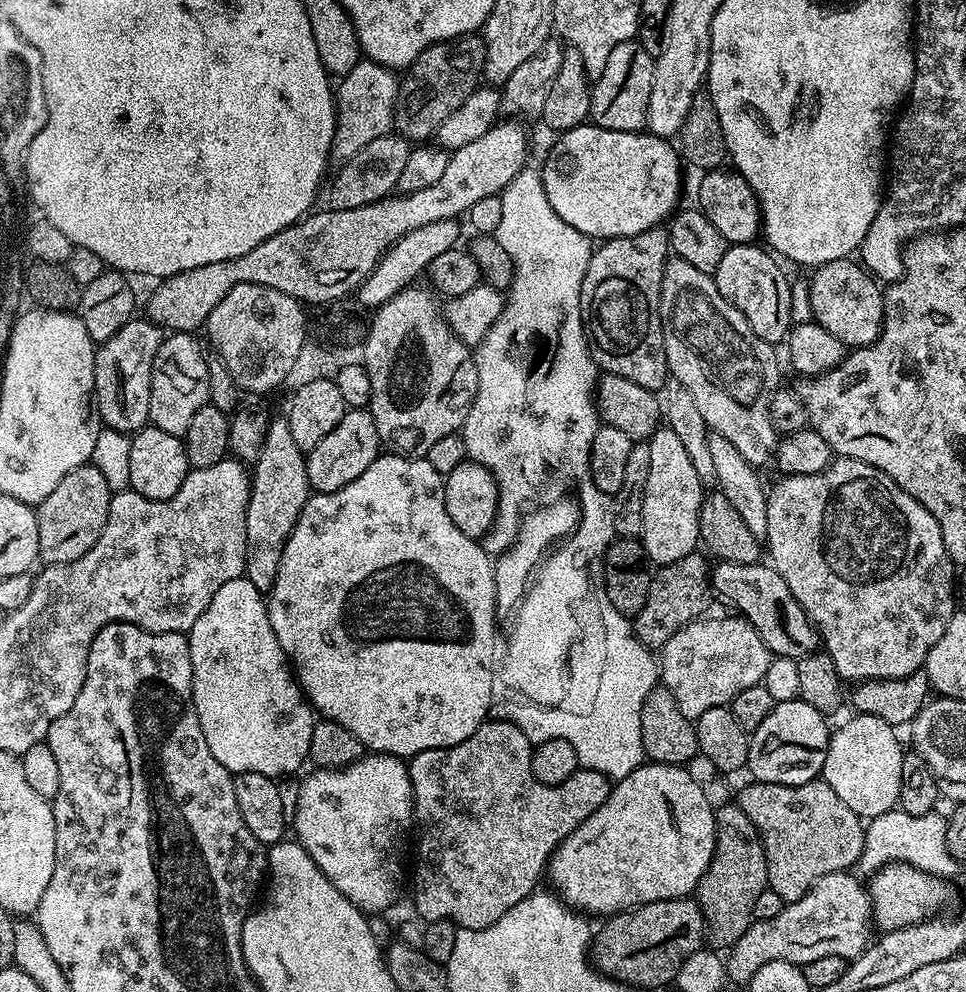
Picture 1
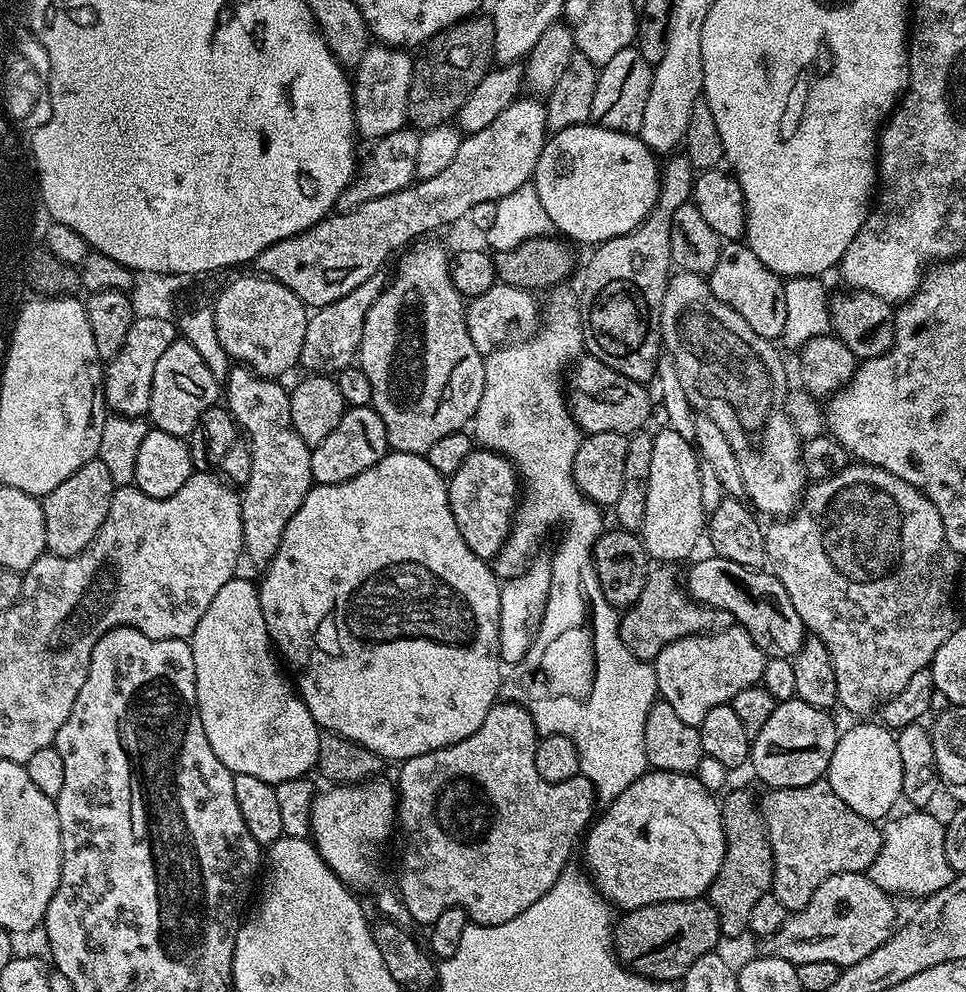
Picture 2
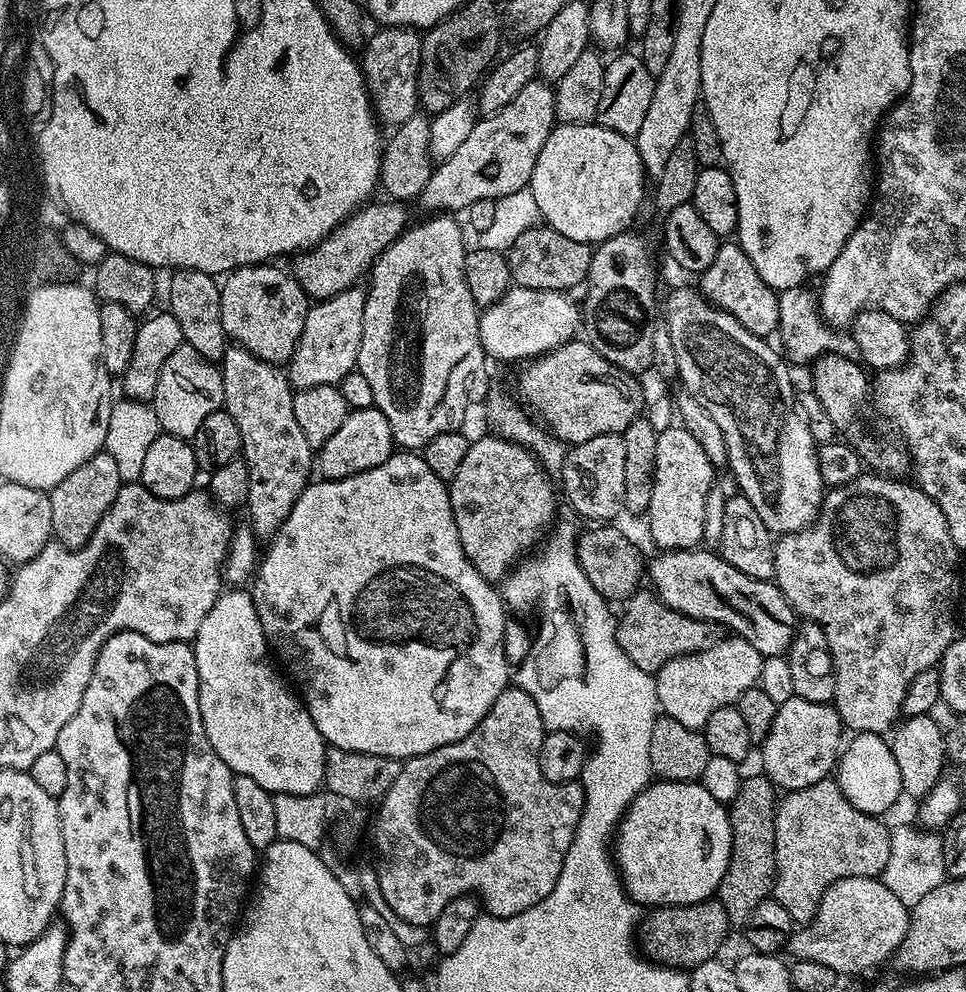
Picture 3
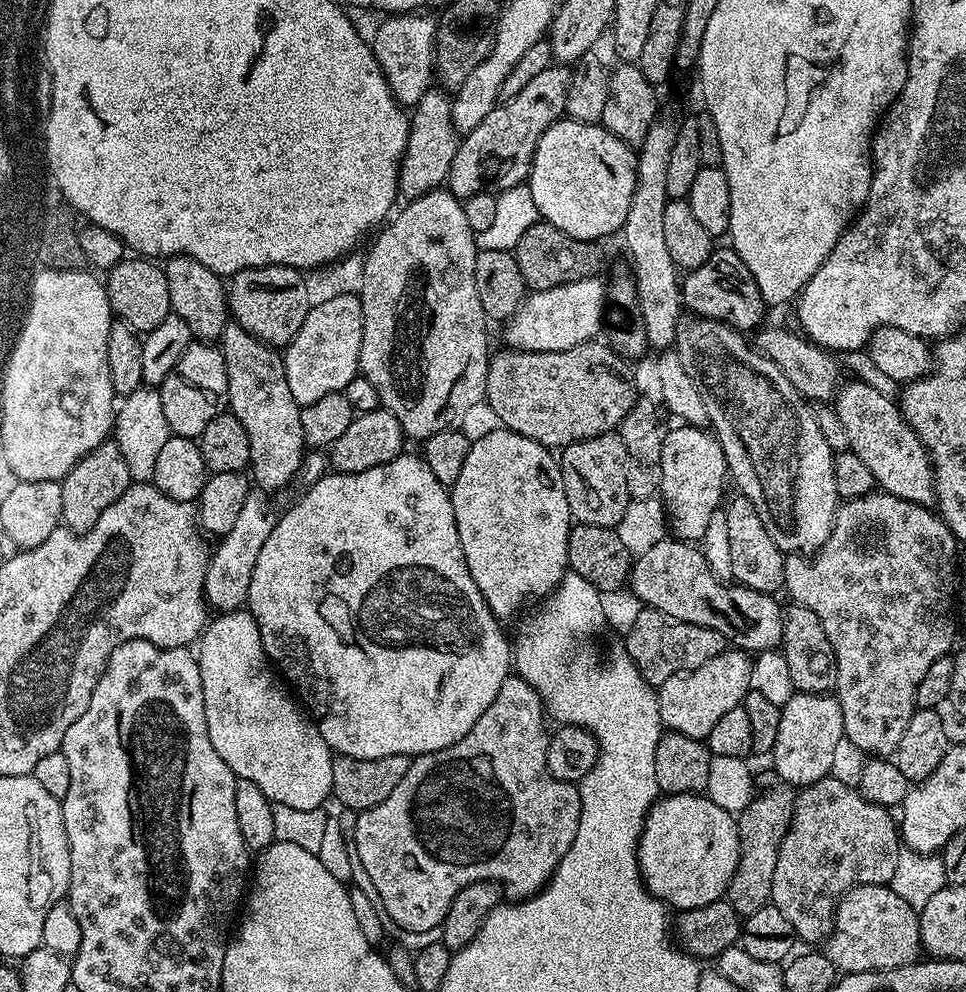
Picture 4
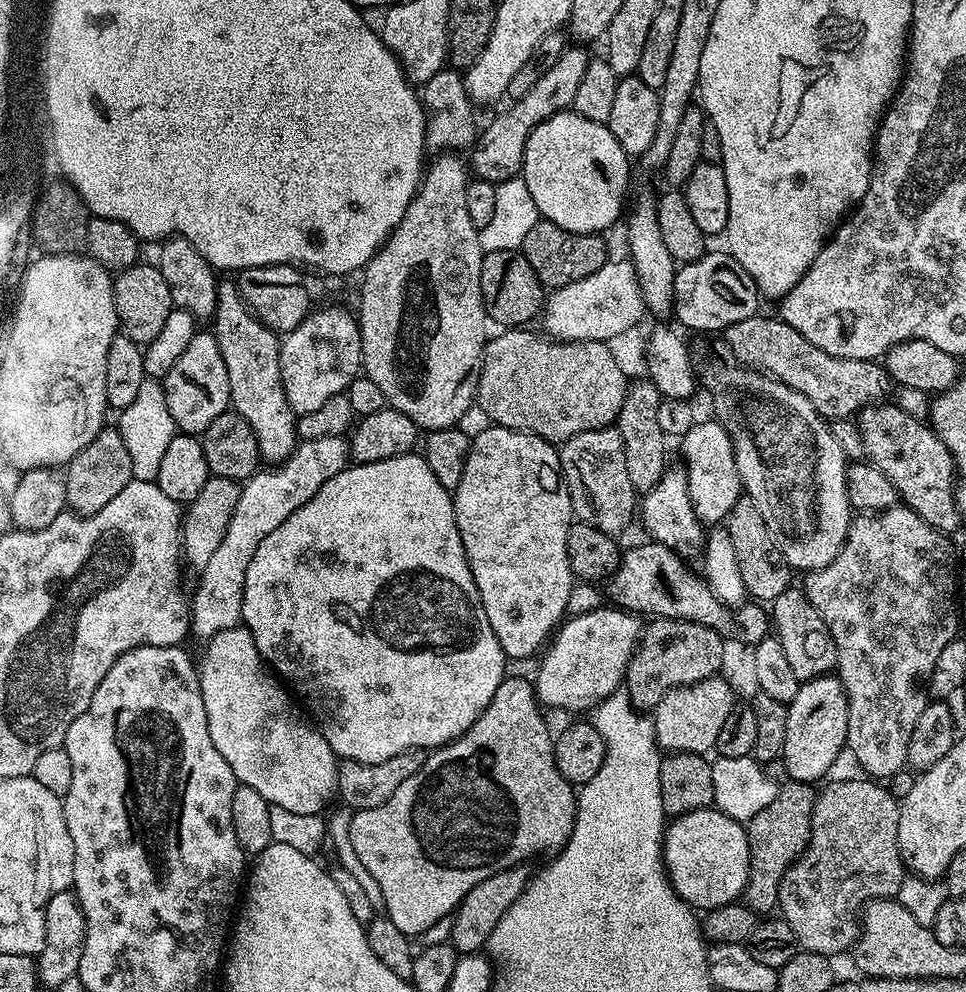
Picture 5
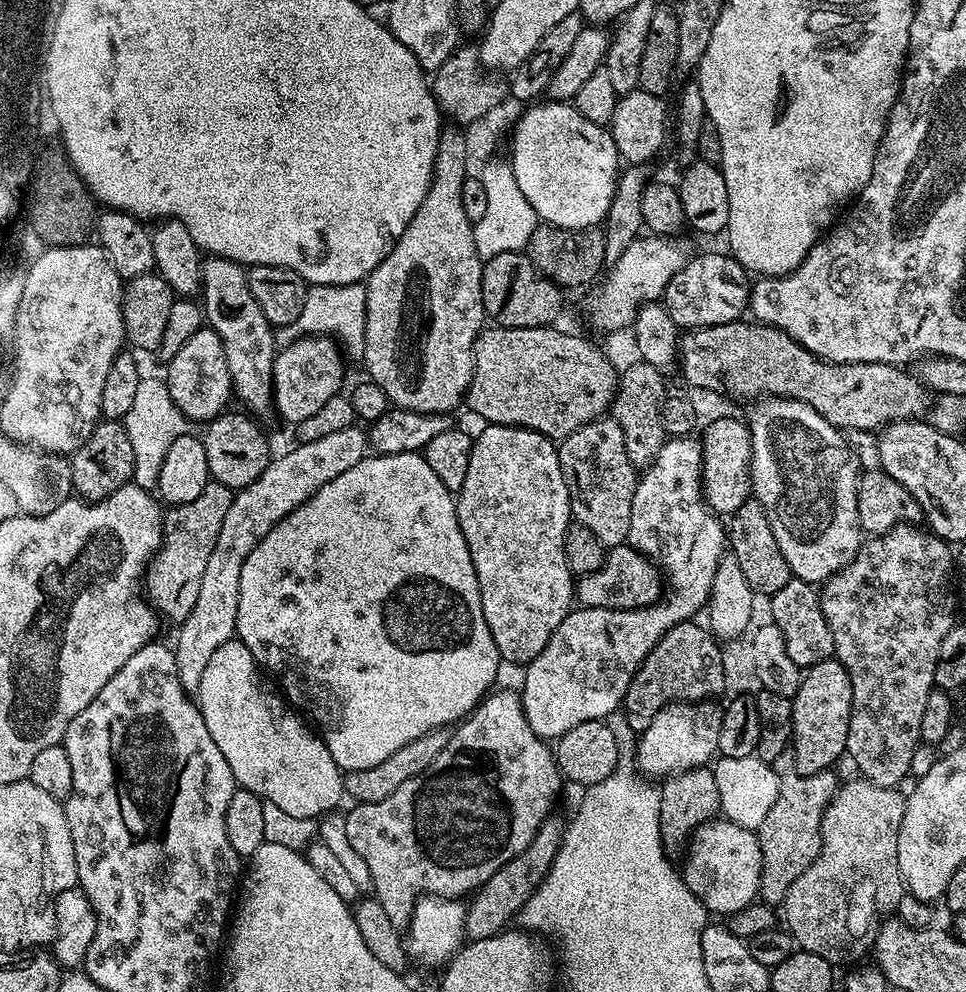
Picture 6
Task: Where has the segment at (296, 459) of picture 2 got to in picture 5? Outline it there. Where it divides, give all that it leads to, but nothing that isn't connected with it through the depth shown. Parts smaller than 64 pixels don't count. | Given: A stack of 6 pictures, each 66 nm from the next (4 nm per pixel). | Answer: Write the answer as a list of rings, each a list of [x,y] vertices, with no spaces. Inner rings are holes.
[[[221,279],[217,283],[218,302],[210,324],[218,342],[218,350],[222,350],[222,362],[226,362],[226,378],[230,378],[230,404],[239,416],[250,422],[250,430],[254,430],[254,438],[258,438],[260,459],[265,465],[280,464],[295,450],[298,437],[296,435],[295,412],[290,410],[290,402],[286,402],[286,392],[282,386],[282,366],[280,365],[281,337],[271,332],[265,324],[248,308],[248,304],[240,296],[239,287],[228,280]]]

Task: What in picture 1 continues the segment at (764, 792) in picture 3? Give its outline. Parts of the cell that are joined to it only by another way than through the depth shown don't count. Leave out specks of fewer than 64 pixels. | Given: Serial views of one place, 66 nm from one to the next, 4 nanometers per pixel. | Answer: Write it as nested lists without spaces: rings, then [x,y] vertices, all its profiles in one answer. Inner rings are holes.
[[[739,803],[724,804],[715,809],[716,845],[710,866],[706,874],[698,882],[694,899],[699,904],[706,936],[711,947],[716,950],[728,950],[746,934],[746,930],[754,923],[752,911],[758,894],[768,887],[768,867],[766,854],[756,833],[754,822],[741,810]]]

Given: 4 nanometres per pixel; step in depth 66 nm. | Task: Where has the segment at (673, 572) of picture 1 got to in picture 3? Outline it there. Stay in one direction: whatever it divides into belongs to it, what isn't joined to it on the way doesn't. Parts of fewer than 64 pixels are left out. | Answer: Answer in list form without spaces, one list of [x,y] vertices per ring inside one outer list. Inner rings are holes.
[[[651,590],[637,591],[623,608],[624,613],[619,613],[616,622],[616,641],[618,646],[622,646],[626,658],[630,658],[634,666],[638,666],[638,670],[654,674],[659,668],[666,666],[670,658],[710,650],[710,646],[714,646],[726,636],[721,625],[710,620],[695,620],[686,614],[678,614],[678,610],[670,610],[670,606],[663,604]]]

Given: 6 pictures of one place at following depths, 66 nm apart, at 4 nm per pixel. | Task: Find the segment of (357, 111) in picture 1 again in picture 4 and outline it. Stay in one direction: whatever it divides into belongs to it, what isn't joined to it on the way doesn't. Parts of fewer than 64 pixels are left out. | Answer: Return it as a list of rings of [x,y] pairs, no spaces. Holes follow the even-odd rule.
[[[405,12],[403,14],[392,14],[376,28],[376,33],[370,36],[372,53],[394,94],[394,98],[402,106],[414,106],[422,97],[430,91],[434,84],[434,69],[436,67],[436,25],[431,15]]]

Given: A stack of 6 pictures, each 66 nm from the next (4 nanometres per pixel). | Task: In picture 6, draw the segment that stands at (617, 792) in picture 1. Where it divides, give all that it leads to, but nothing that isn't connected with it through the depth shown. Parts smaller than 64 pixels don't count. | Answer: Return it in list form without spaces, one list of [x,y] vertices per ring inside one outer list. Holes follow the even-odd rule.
[[[723,818],[708,820],[702,827],[692,833],[692,839],[688,842],[686,857],[688,861],[682,867],[684,885],[696,895],[707,908],[709,913],[716,912],[721,918],[734,915],[738,910],[750,906],[759,897],[760,878],[762,876],[762,850],[760,849],[759,835],[751,828],[743,828],[734,822]]]

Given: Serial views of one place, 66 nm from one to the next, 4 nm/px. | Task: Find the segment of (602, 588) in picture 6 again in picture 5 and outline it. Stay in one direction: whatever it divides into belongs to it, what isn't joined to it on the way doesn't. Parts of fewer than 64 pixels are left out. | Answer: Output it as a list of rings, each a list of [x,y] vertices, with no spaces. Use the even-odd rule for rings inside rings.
[[[647,542],[623,549],[620,561],[606,581],[608,596],[615,607],[633,614],[643,614],[648,618],[669,620],[689,620],[707,628],[713,628],[721,636],[733,636],[747,646],[755,646],[770,632],[770,616],[759,603],[745,602],[733,611],[723,604],[710,590],[708,581],[699,575],[691,576],[685,561],[674,548],[665,544]],[[684,563],[684,564],[683,564]],[[645,612],[645,613],[644,613]],[[732,612],[736,612],[732,616]]]

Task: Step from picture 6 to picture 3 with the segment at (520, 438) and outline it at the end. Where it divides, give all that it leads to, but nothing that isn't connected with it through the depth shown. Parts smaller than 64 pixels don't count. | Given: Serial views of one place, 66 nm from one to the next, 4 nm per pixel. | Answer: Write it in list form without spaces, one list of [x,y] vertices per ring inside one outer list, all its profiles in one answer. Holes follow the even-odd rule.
[[[497,434],[487,435],[469,443],[458,474],[448,484],[448,497],[466,558],[482,578],[500,582],[539,538],[540,531],[557,519],[558,488],[533,452]]]

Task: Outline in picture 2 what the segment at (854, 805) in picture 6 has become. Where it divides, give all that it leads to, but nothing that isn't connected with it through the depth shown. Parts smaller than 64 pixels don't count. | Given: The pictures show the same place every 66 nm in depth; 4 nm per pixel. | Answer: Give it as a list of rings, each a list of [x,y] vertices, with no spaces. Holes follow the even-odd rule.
[[[821,778],[810,782],[810,786],[794,786],[793,788],[773,788],[759,797],[760,813],[766,826],[766,834],[770,838],[770,846],[774,854],[774,878],[772,893],[786,906],[789,913],[800,912],[814,898],[814,890],[826,882],[834,874],[843,872],[867,873],[882,846],[881,829],[873,821],[867,820],[842,802],[831,789],[827,779]]]

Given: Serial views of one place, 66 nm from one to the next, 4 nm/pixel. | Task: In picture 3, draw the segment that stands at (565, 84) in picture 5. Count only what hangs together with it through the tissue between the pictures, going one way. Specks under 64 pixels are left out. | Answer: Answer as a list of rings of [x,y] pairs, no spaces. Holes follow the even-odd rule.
[[[537,78],[522,86],[510,106],[502,106],[493,116],[477,119],[474,130],[470,130],[470,138],[466,138],[450,158],[433,167],[430,182],[418,197],[418,204],[440,214],[460,214],[474,206],[474,202],[495,202],[506,194],[528,188],[532,183],[534,162],[538,162],[546,138],[550,138],[558,123],[555,101],[553,85]]]

